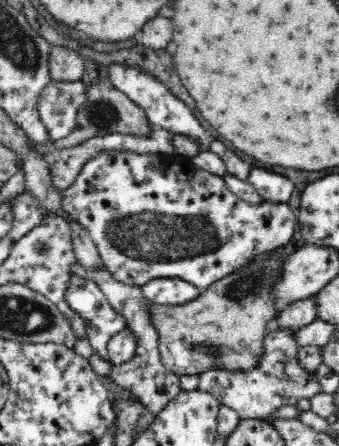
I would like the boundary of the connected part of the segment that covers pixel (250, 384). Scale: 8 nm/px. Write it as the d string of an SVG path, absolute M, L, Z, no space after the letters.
M273 328L267 332L262 346L262 360L250 370L226 370L214 368L197 375L197 388L214 395L220 404L235 410L242 420L248 418L268 418L280 406L294 406L300 398L310 398L320 394L322 385L317 381L314 370L306 370L299 365L298 349L295 334L298 330Z

